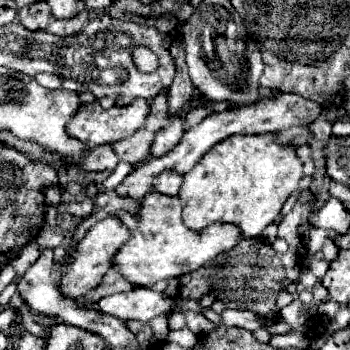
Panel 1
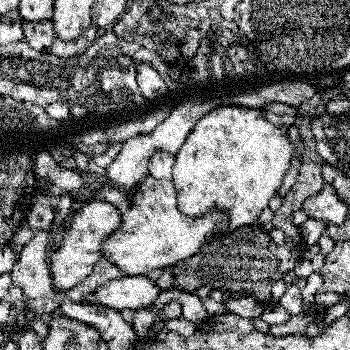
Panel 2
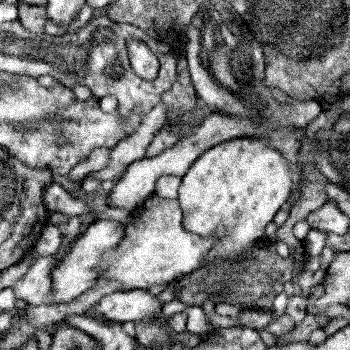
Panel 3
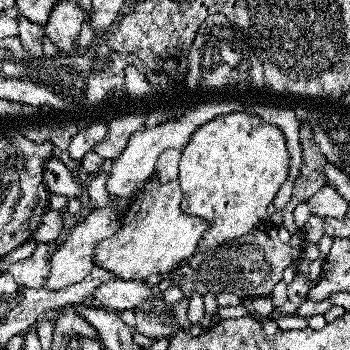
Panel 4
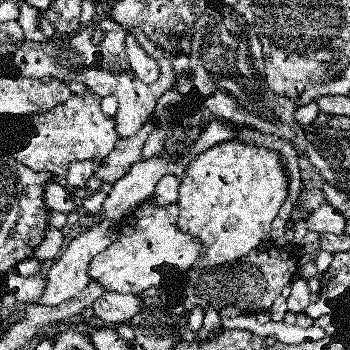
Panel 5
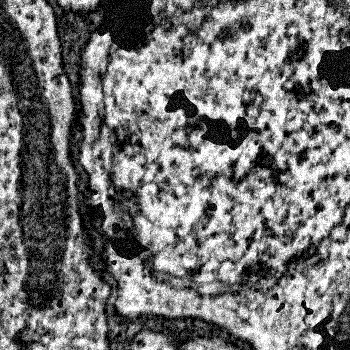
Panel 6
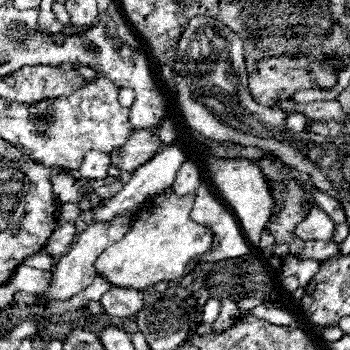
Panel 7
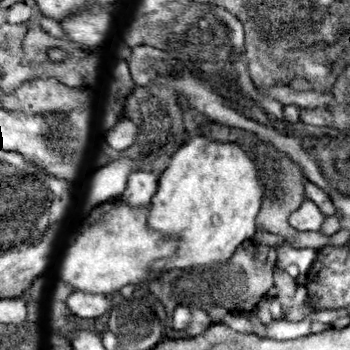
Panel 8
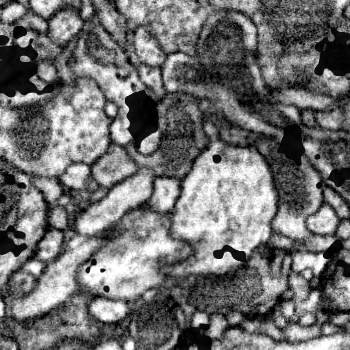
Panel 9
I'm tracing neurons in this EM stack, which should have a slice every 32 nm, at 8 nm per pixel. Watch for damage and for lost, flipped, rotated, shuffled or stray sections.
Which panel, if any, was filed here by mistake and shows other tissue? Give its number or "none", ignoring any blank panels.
6

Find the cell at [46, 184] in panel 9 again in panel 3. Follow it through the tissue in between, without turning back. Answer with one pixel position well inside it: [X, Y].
[56, 199]

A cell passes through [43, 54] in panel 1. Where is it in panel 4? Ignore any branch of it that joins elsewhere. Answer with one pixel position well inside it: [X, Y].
[94, 85]

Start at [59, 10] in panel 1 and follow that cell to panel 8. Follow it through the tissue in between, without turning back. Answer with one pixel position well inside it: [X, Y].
[91, 28]

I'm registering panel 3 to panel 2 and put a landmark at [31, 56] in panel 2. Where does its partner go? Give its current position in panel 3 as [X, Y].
[24, 35]

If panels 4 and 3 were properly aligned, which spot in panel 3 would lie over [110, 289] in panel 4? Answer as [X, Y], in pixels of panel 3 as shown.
[110, 302]

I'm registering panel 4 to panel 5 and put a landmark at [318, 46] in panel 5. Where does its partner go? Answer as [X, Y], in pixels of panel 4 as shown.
[318, 65]

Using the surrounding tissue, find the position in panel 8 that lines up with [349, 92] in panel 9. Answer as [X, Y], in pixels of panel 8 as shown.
[334, 89]

